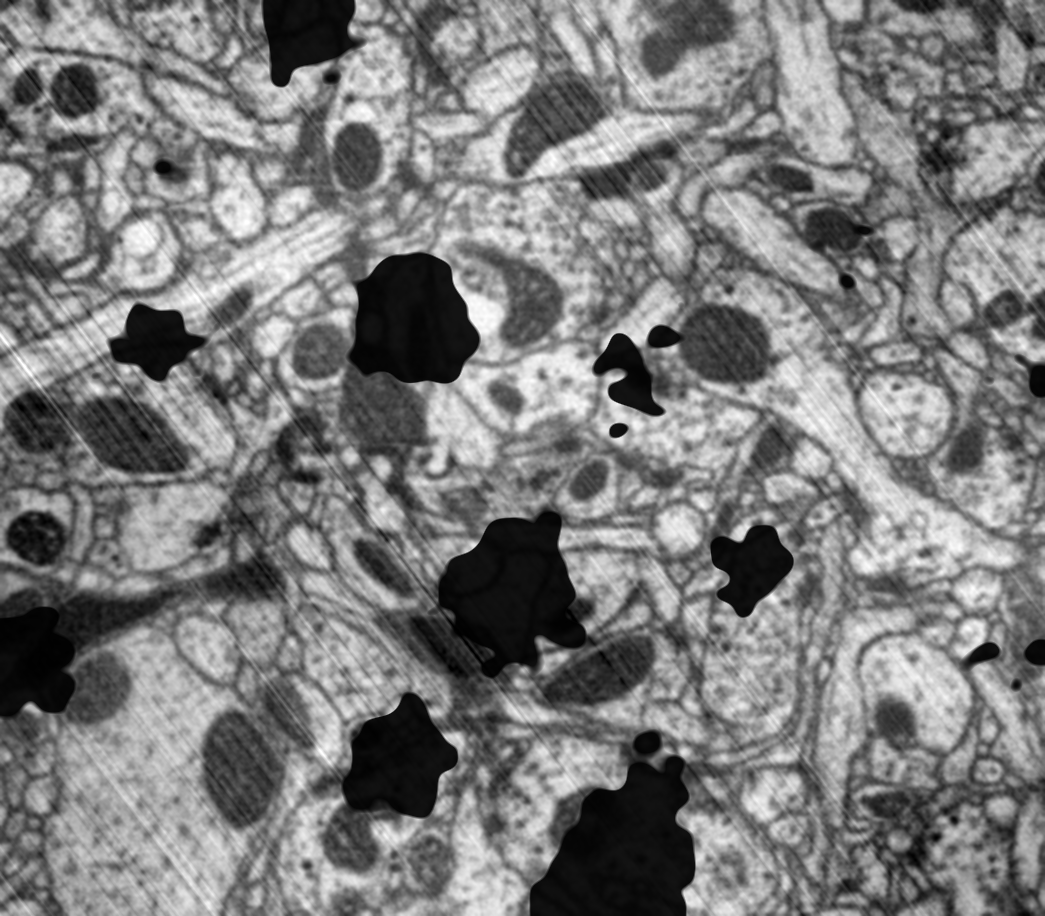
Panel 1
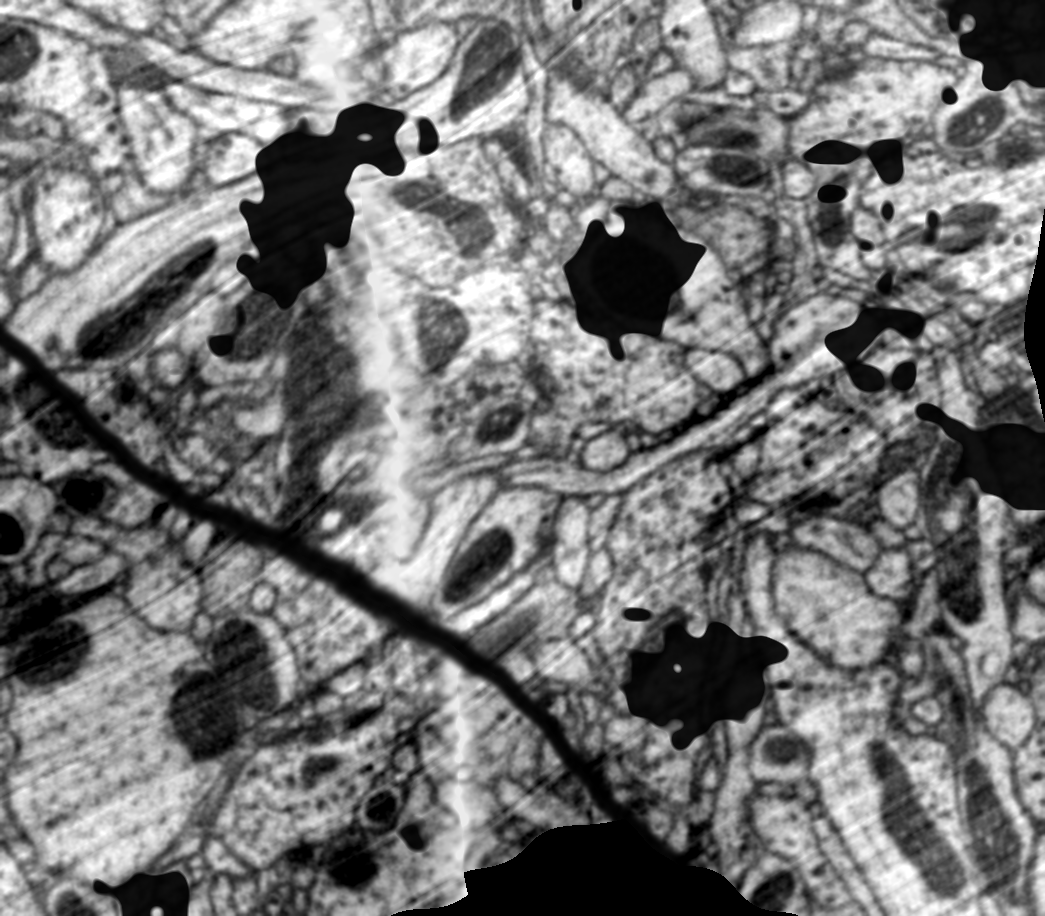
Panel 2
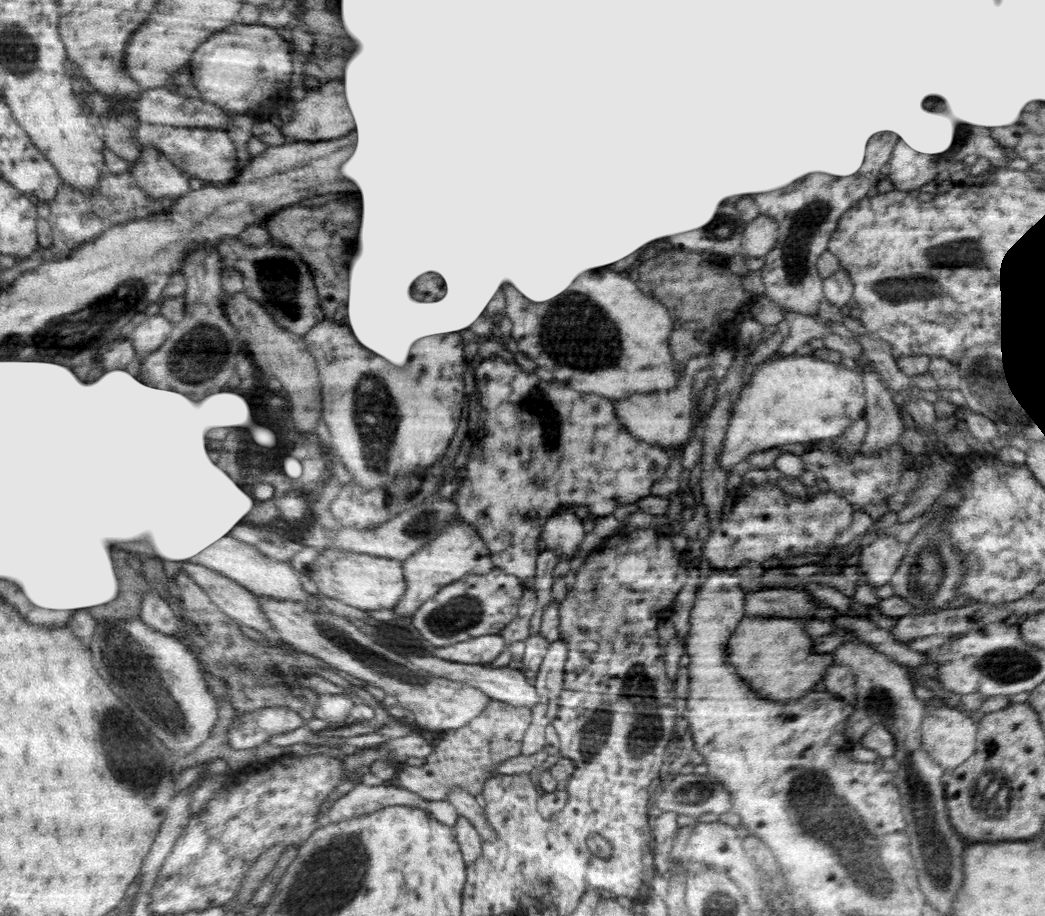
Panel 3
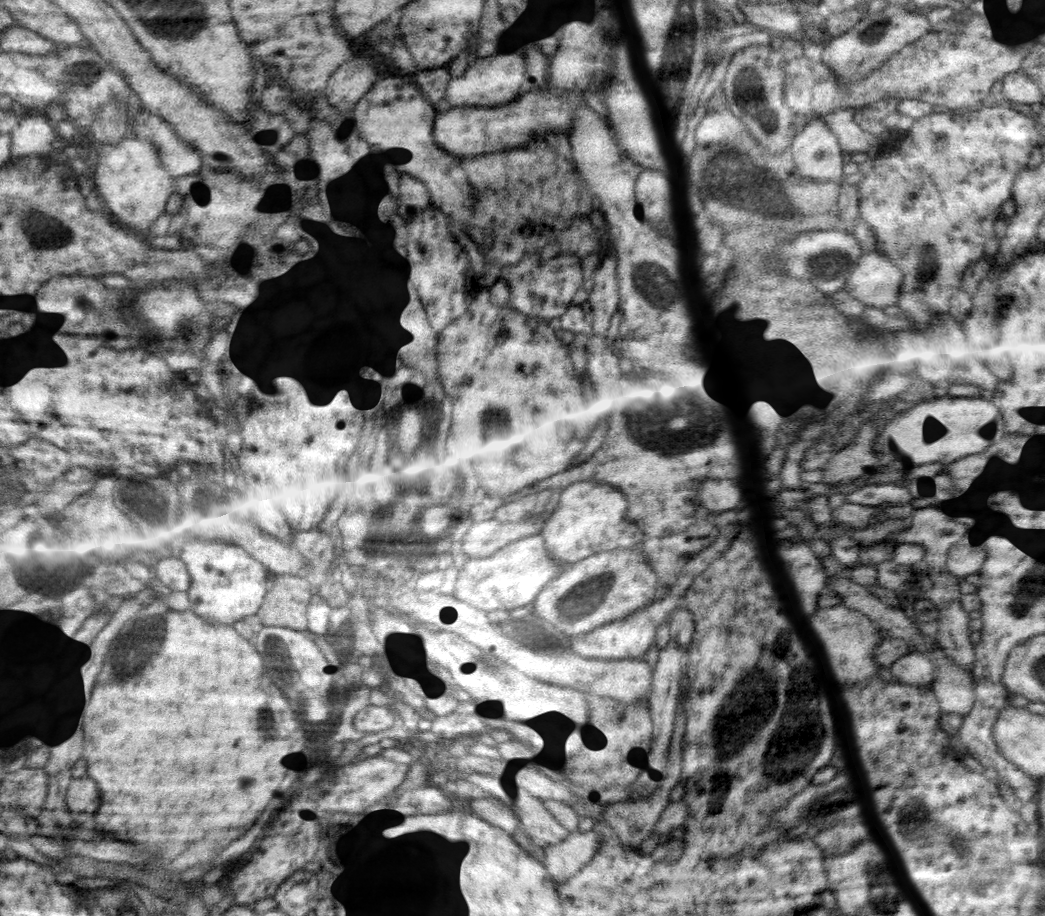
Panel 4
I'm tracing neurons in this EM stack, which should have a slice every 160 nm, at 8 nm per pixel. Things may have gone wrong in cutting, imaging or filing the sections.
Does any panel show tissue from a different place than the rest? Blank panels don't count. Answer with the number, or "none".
none

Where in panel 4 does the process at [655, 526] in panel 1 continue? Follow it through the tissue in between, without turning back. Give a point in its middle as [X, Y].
[719, 496]

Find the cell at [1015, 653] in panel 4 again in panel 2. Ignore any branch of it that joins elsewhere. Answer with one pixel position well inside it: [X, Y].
[1036, 624]

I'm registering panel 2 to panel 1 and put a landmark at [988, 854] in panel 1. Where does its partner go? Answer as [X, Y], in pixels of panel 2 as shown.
[910, 803]

